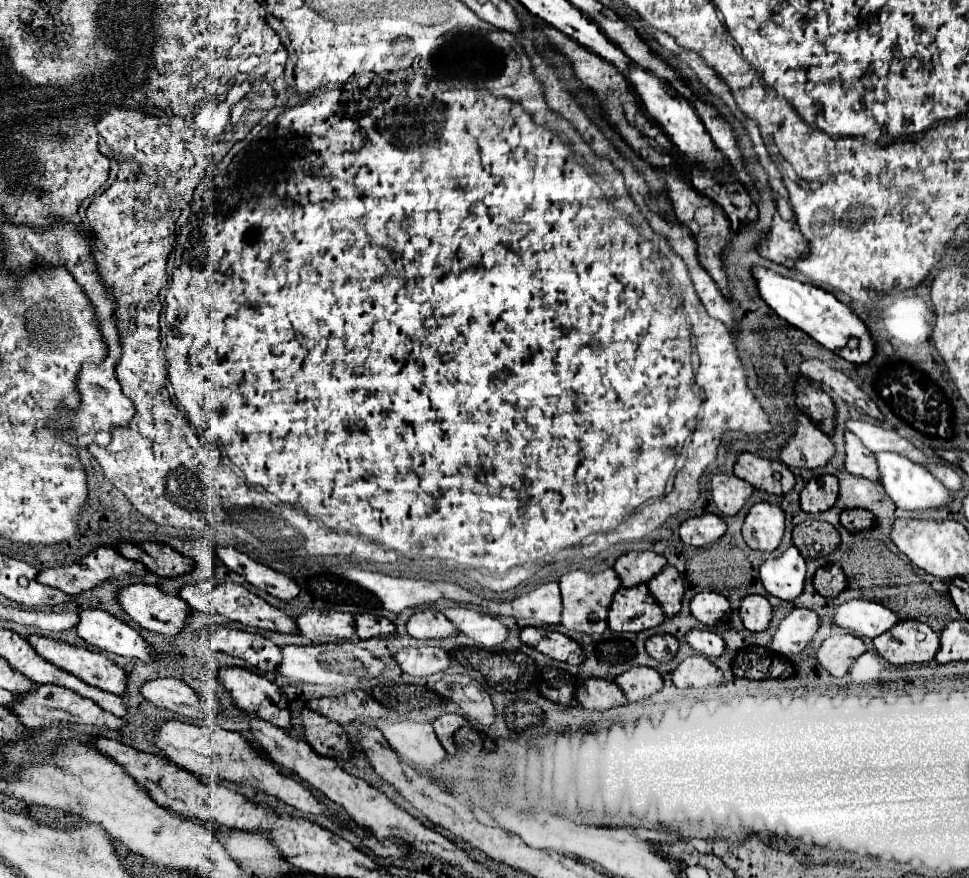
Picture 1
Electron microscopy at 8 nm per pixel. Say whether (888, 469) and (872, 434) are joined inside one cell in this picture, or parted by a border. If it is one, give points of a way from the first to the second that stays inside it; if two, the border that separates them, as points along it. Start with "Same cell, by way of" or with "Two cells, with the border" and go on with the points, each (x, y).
Two cells, with the border (874, 452), (890, 451), (893, 453), (898, 453), (904, 455), (905, 457), (908, 457), (911, 461), (914, 461), (919, 465), (923, 465)

